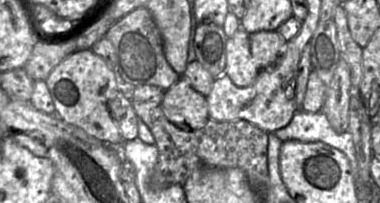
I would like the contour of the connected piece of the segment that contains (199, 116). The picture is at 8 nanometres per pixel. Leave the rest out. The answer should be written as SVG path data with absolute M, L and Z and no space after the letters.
M180 77L176 83L165 90L160 106L167 119L184 131L200 129L209 120L206 97L197 92L186 77Z

